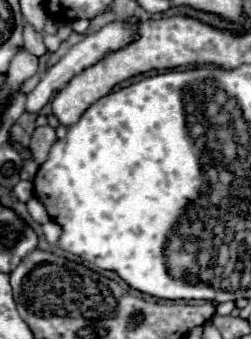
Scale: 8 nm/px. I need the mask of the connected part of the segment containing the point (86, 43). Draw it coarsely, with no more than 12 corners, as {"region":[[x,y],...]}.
{"region":[[137,16],[85,36],[29,92],[39,112],[73,76],[139,38]]}

